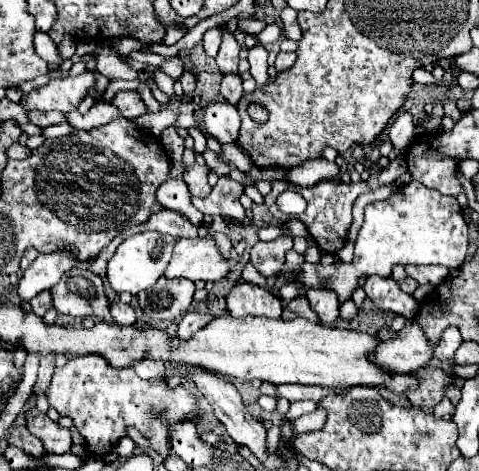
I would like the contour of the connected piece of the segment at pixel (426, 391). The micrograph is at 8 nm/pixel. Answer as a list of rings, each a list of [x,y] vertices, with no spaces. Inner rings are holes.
[[[432,367],[432,375],[428,373],[428,369],[420,369],[418,375],[422,377],[422,385],[418,391],[408,393],[408,401],[424,409],[432,409],[434,405],[438,405],[446,397],[448,387],[456,385],[456,375],[440,367]]]

